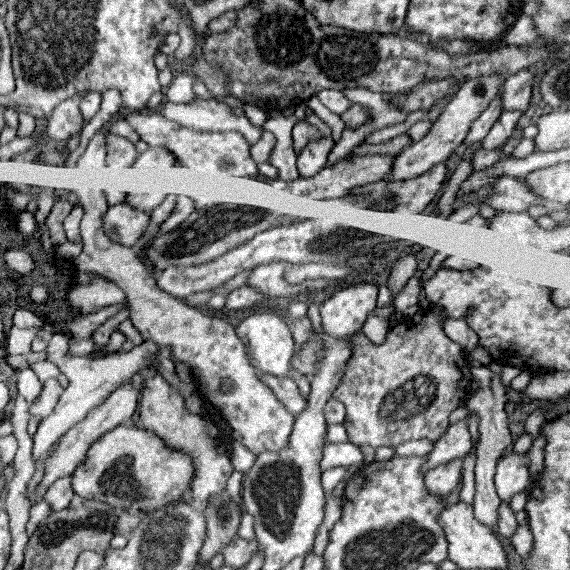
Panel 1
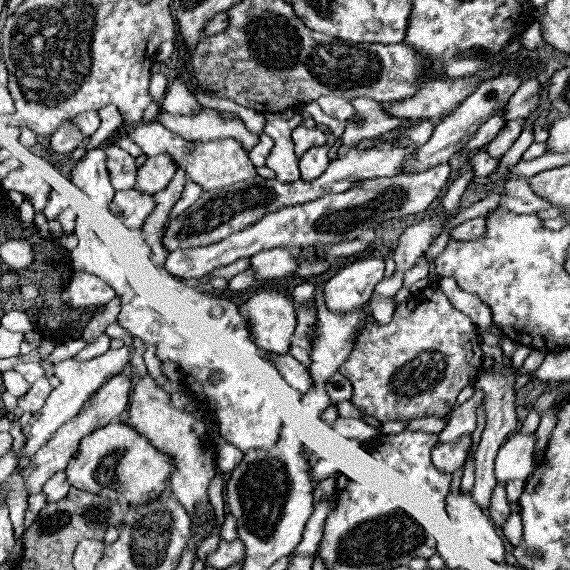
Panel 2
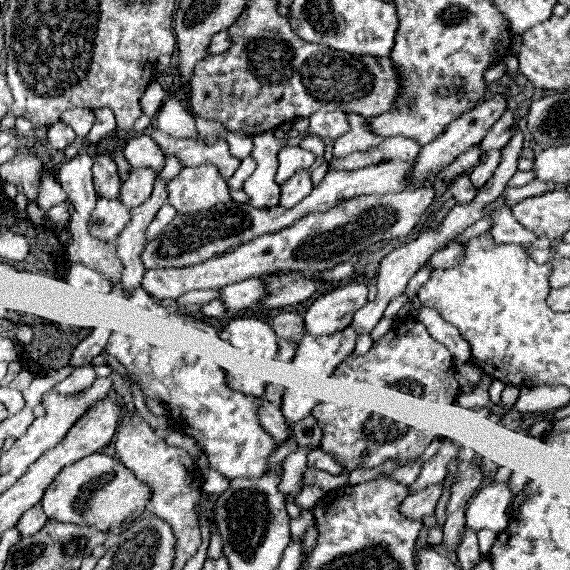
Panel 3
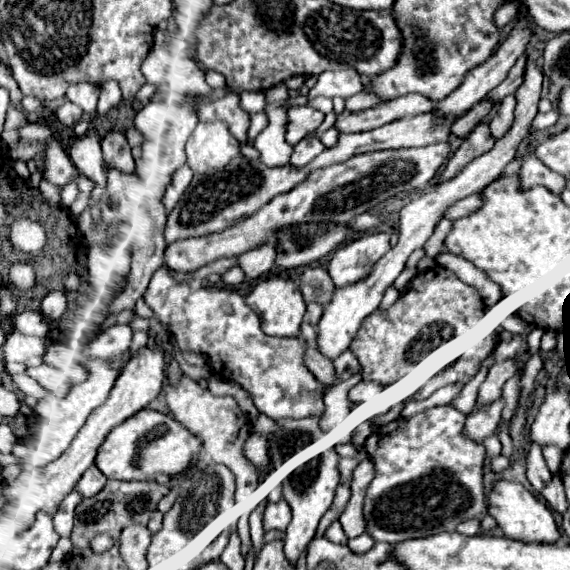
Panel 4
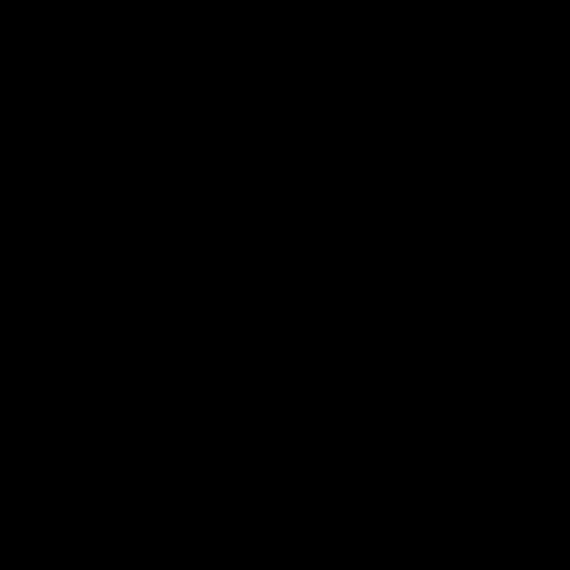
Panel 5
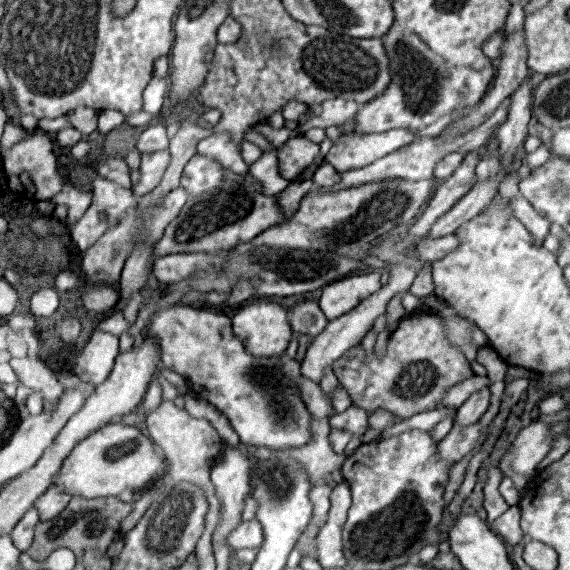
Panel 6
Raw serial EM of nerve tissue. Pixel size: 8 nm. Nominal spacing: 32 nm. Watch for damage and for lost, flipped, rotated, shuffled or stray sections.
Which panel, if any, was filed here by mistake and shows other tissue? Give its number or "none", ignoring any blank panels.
none

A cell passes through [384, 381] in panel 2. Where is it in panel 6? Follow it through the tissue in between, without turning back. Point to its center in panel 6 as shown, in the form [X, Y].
[419, 365]

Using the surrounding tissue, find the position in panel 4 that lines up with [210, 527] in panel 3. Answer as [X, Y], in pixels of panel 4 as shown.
[263, 467]

